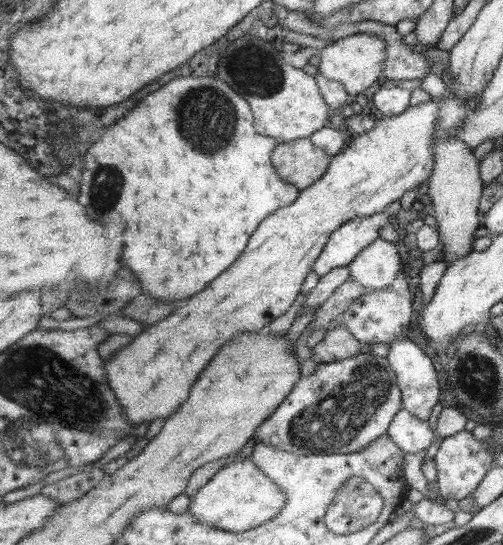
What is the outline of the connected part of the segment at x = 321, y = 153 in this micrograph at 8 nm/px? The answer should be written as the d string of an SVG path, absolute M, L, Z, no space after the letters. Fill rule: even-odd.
M298 138L278 145L274 153L278 172L301 190L313 186L329 173L333 156L318 147L312 138Z

